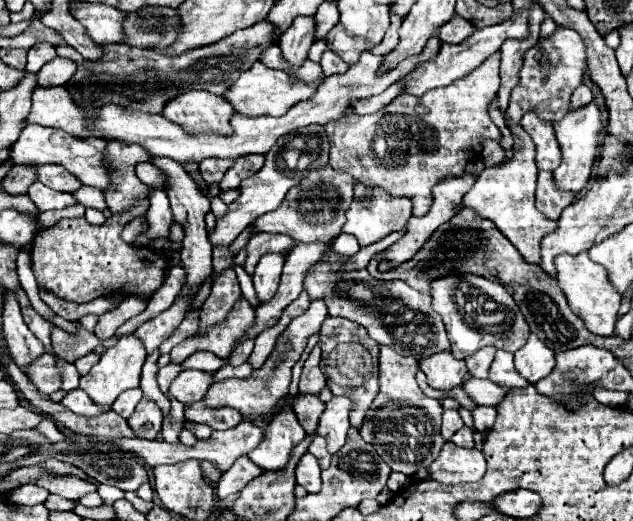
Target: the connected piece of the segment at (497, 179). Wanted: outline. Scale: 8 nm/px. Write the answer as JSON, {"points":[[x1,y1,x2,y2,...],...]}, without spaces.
{"points":[[506,118,506,122,510,124,512,136,514,136,514,156,510,162,502,164,500,168,486,168,476,184,472,186,472,190,464,196,464,206,476,210,478,214,482,214,484,218,492,220,496,224,496,228,516,246,516,250,522,254,522,258,530,264,540,262,540,240,556,230,558,222,552,222,548,218,544,218,544,214,540,214,534,206,534,190,536,190,536,162,534,162,534,146,532,146,532,138,528,138,528,134,524,134,524,130,520,130,518,124,510,122]]}

